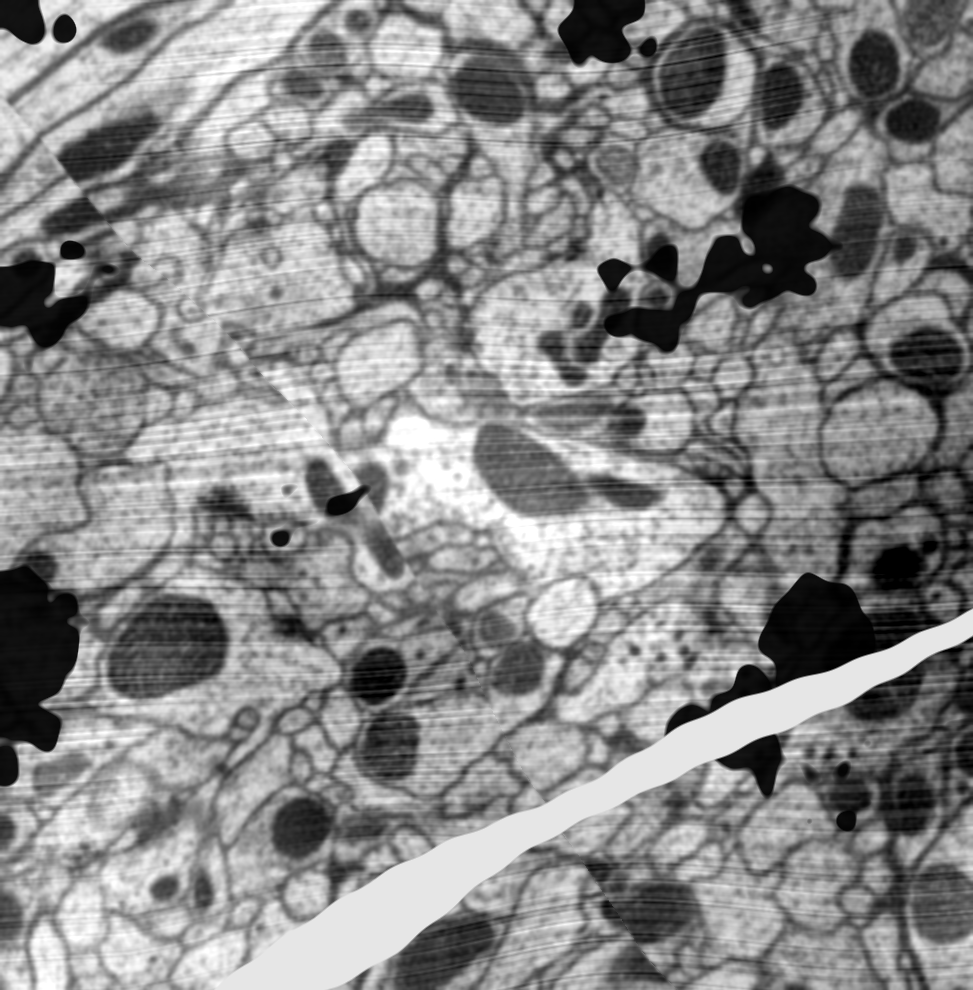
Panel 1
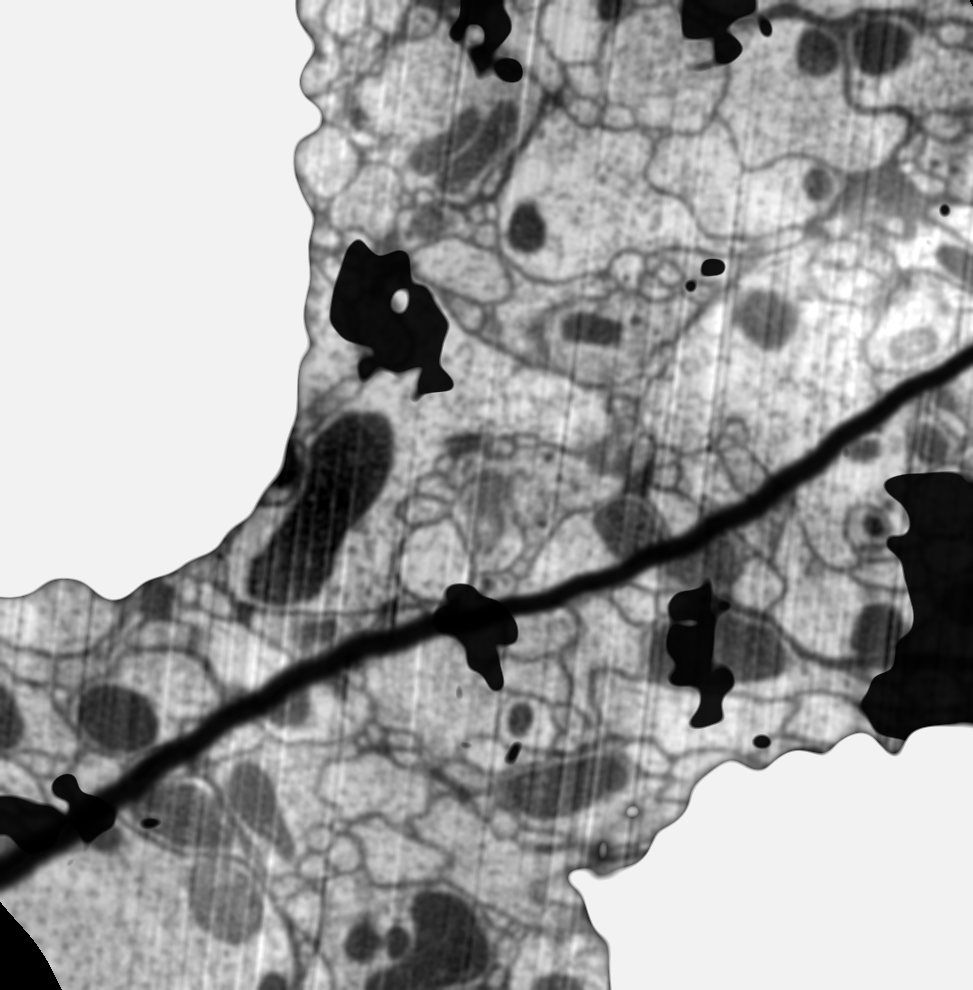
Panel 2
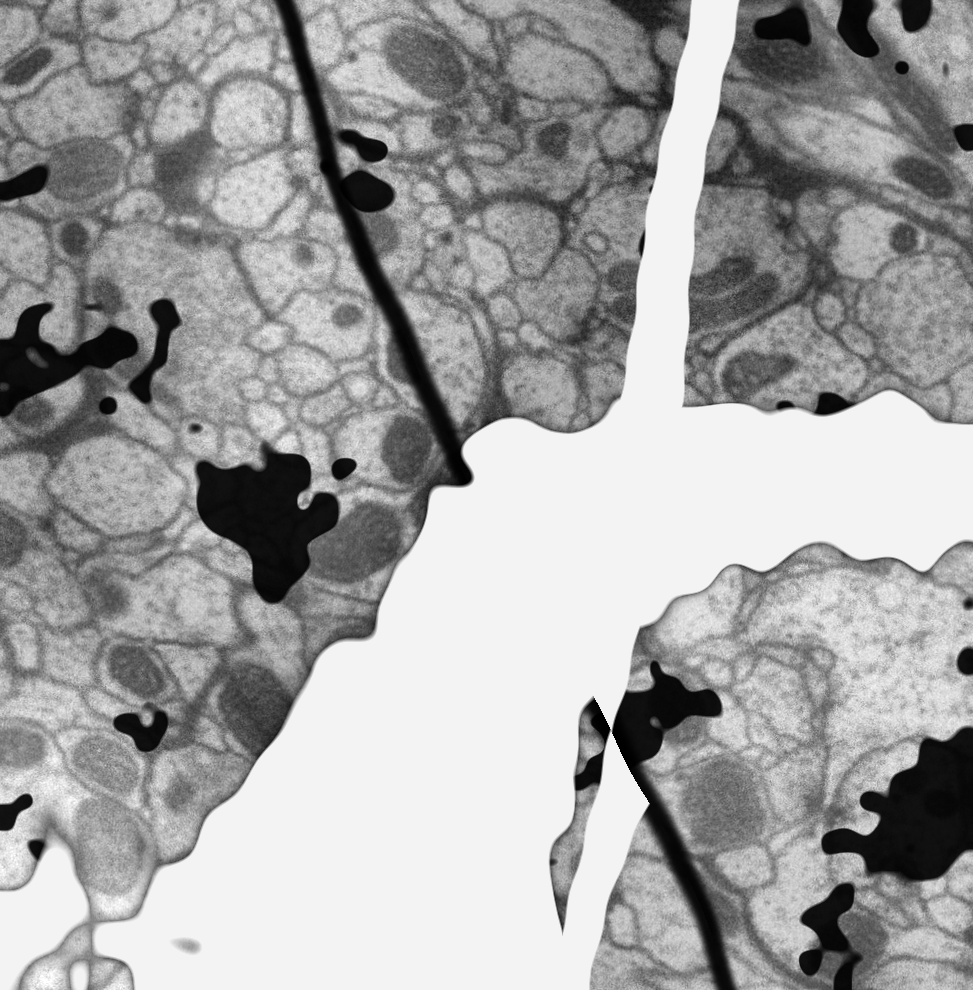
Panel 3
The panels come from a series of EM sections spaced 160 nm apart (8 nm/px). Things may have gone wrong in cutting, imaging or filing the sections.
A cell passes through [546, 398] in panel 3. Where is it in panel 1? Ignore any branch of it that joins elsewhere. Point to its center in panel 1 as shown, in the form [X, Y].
[556, 506]

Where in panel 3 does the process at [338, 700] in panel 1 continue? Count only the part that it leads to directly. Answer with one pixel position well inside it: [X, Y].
[727, 726]

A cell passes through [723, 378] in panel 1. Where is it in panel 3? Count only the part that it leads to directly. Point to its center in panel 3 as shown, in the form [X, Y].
[264, 419]

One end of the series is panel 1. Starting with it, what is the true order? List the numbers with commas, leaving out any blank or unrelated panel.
1, 2, 3

